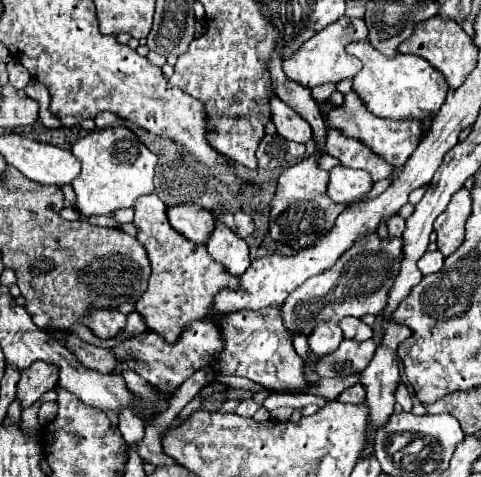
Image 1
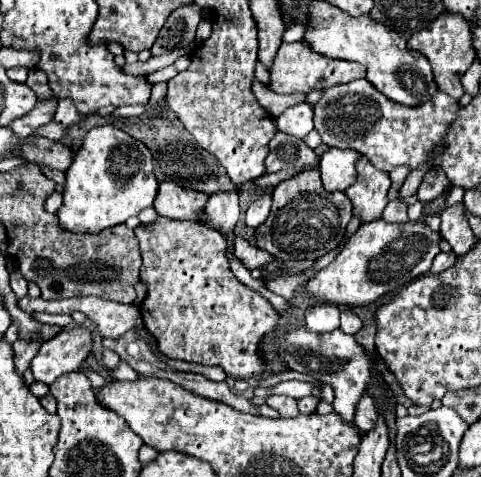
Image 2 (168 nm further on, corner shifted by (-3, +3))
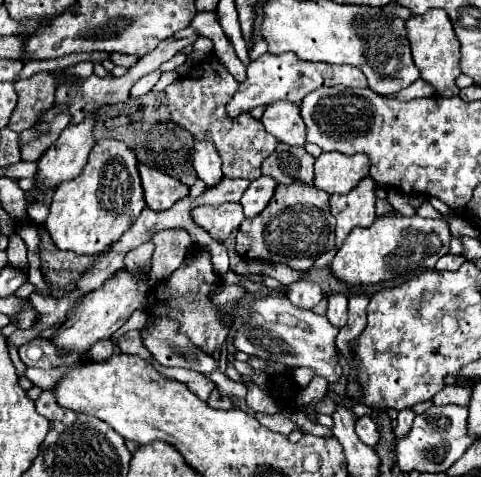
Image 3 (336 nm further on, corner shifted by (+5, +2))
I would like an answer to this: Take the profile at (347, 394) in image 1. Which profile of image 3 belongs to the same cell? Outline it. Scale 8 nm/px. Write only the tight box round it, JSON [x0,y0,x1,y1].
[356,416,378,446]

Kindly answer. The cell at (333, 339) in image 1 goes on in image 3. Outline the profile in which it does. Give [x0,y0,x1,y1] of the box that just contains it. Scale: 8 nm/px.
[286,280,324,310]

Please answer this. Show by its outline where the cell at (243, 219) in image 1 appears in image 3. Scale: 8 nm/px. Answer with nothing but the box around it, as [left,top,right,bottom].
[240,176,276,218]

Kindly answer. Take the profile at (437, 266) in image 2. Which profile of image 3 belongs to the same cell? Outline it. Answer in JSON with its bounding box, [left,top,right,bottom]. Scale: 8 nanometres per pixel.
[436,254,464,270]

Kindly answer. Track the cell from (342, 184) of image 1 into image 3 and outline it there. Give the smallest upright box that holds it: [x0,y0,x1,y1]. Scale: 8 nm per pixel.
[314,152,368,194]

